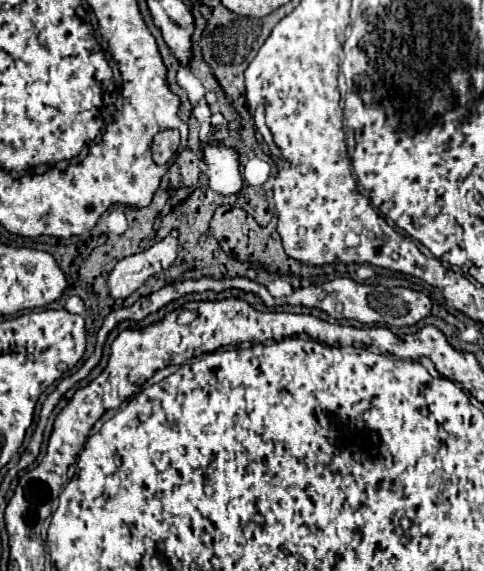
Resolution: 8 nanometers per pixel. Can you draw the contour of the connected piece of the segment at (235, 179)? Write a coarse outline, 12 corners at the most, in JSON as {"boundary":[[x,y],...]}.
{"boundary":[[233,148],[203,150],[209,186],[223,196],[243,188]]}

